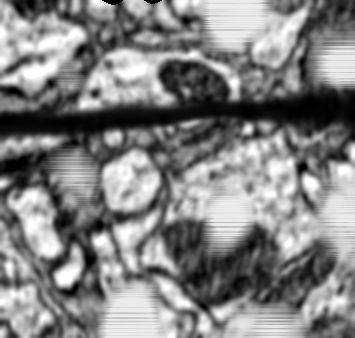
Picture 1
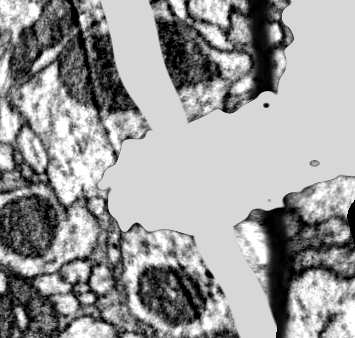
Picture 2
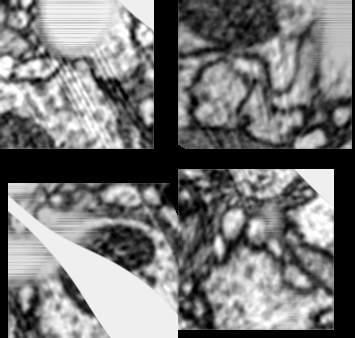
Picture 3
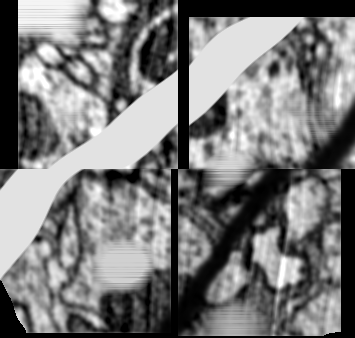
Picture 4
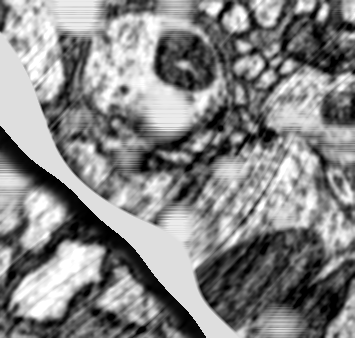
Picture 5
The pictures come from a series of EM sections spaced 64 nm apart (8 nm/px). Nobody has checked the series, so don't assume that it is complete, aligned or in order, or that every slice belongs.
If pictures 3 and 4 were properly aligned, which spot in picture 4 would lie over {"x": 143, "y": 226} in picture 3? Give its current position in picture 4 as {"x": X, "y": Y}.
{"x": 162, "y": 13}

